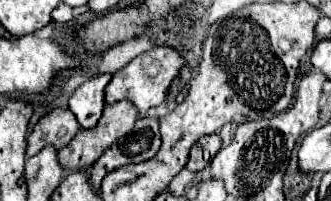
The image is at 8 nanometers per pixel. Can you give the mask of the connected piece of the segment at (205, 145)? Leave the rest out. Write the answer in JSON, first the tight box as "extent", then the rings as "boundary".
{"extent":[195,134,221,158],"boundary":[[[209,134],[209,136],[203,136],[195,148],[199,146],[199,150],[209,150],[211,152],[211,158],[217,154],[217,150],[221,148],[221,136],[219,134]]]}

